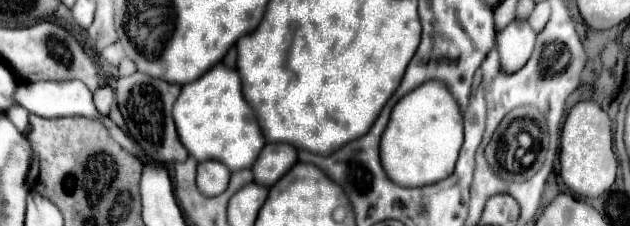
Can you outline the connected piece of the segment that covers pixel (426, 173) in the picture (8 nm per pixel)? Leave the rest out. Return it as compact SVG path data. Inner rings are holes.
M426 82L408 92L392 110L380 140L380 162L386 176L404 188L428 186L454 172L458 150L464 142L462 116L456 100L442 82Z

